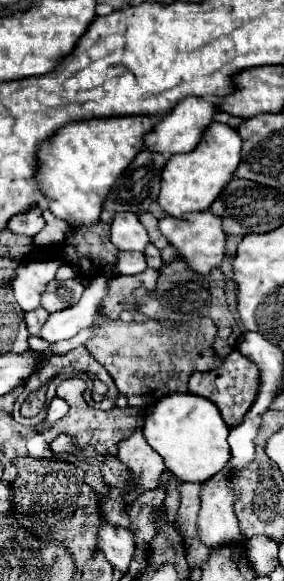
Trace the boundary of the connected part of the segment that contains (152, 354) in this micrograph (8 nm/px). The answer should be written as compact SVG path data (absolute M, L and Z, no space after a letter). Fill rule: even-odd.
M100 316L94 326L98 326L98 334L88 340L86 348L114 378L116 388L126 394L128 406L148 408L172 392L188 392L192 372L206 372L224 364L224 358L212 348L216 336L212 320L198 318L178 328L162 328L154 320L136 324Z

